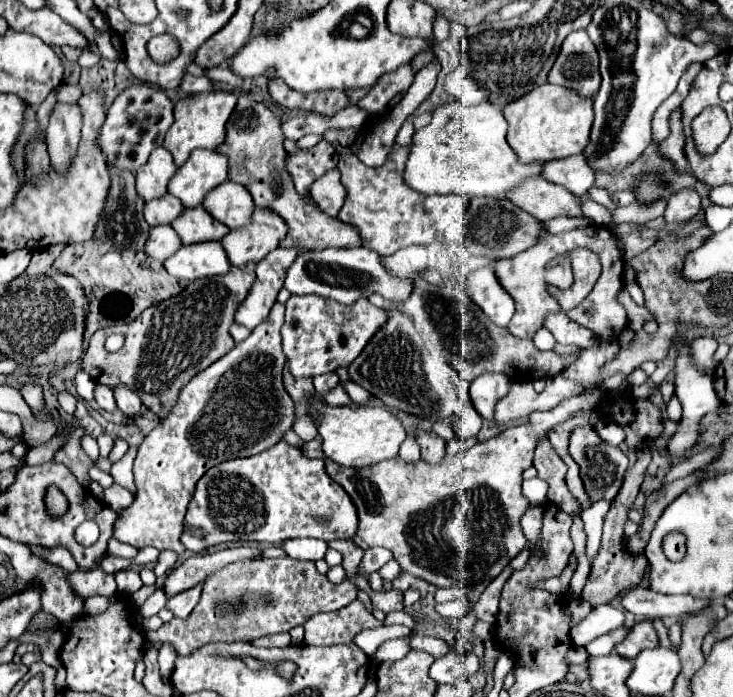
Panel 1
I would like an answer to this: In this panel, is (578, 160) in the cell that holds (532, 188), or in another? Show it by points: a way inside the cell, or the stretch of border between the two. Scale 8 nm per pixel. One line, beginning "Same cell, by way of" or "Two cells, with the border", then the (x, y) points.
Two cells, with the border (542, 176), (551, 183), (562, 185), (573, 195), (583, 199)

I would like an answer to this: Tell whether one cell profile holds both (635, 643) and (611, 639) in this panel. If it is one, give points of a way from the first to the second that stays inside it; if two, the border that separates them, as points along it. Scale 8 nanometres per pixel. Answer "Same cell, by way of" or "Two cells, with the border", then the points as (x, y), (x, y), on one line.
Two cells, with the border (614, 652), (614, 648), (627, 638), (627, 635), (630, 633), (630, 629)

